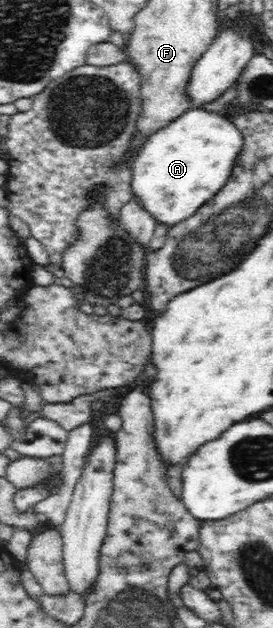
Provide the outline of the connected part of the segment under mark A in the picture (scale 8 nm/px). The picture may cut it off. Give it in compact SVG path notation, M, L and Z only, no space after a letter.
M187 110L146 140L131 168L131 193L158 224L175 226L193 216L227 184L243 150L243 136L225 113Z

